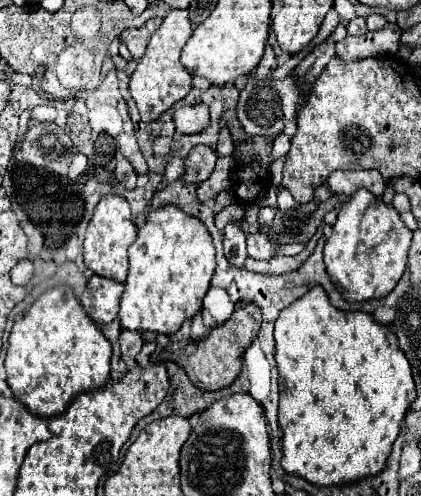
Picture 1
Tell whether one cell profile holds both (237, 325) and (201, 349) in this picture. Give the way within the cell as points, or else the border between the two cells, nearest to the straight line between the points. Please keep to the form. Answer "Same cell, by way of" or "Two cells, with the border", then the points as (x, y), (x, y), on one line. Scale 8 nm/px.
Same cell, by way of (218, 333)

